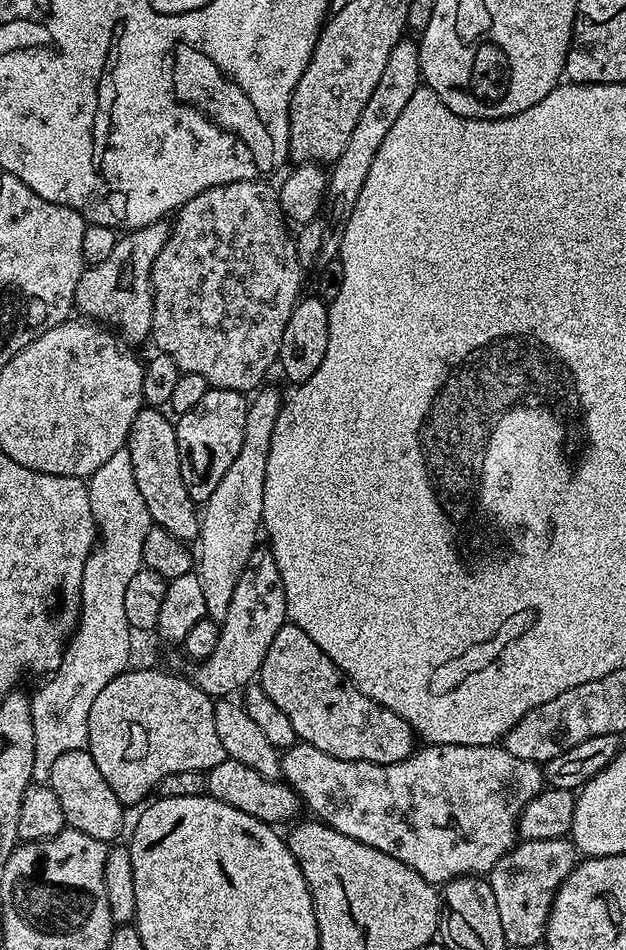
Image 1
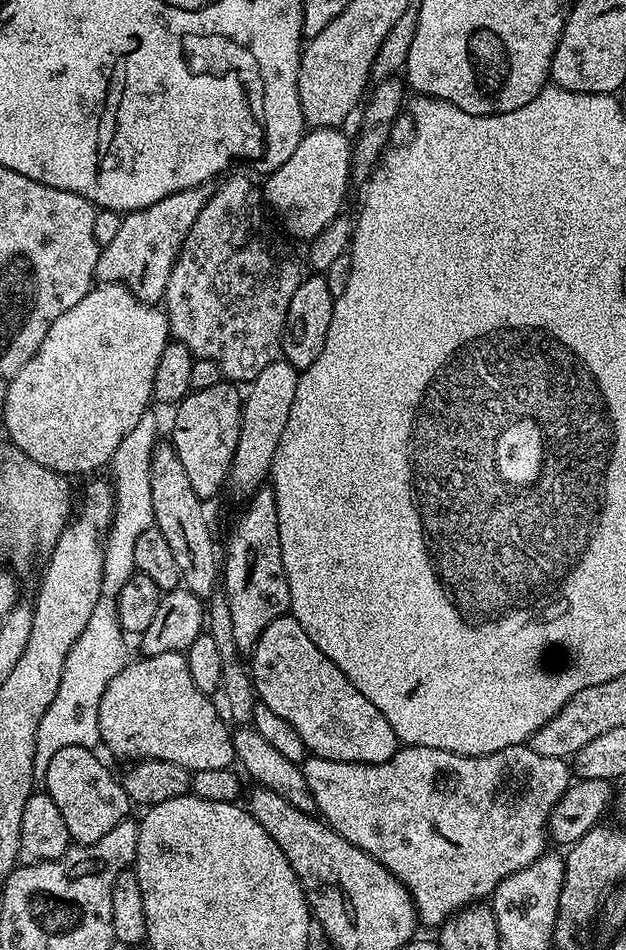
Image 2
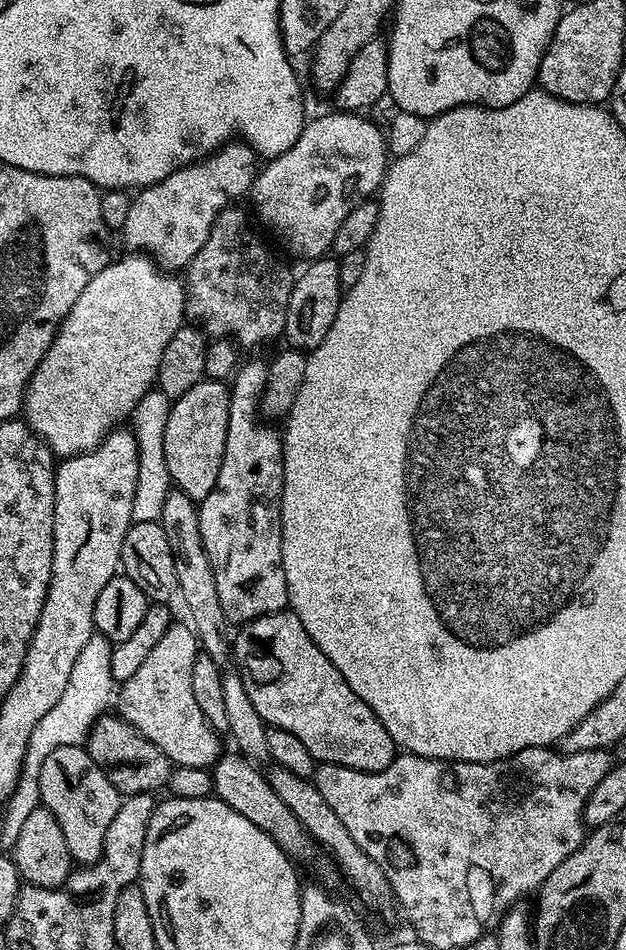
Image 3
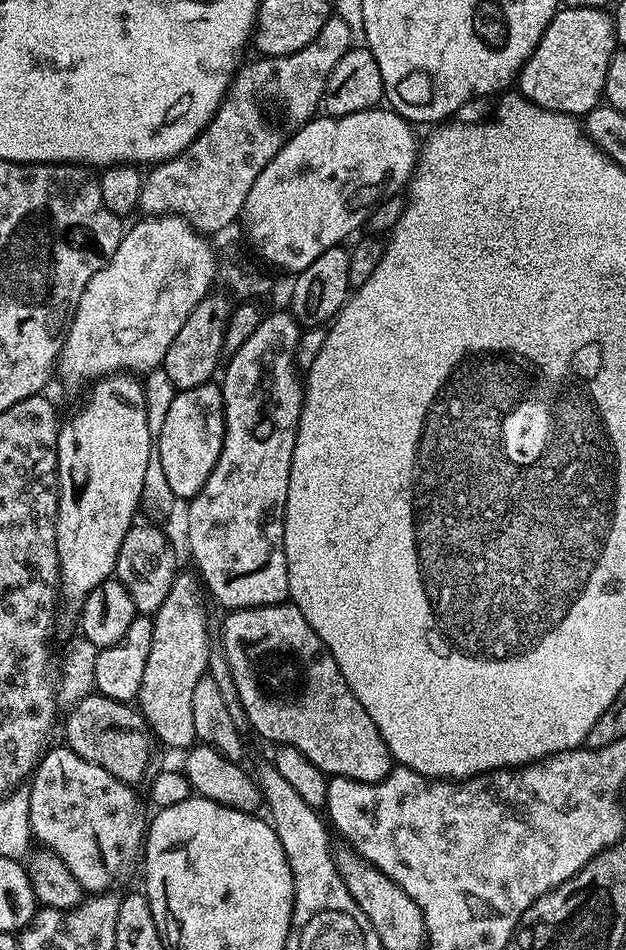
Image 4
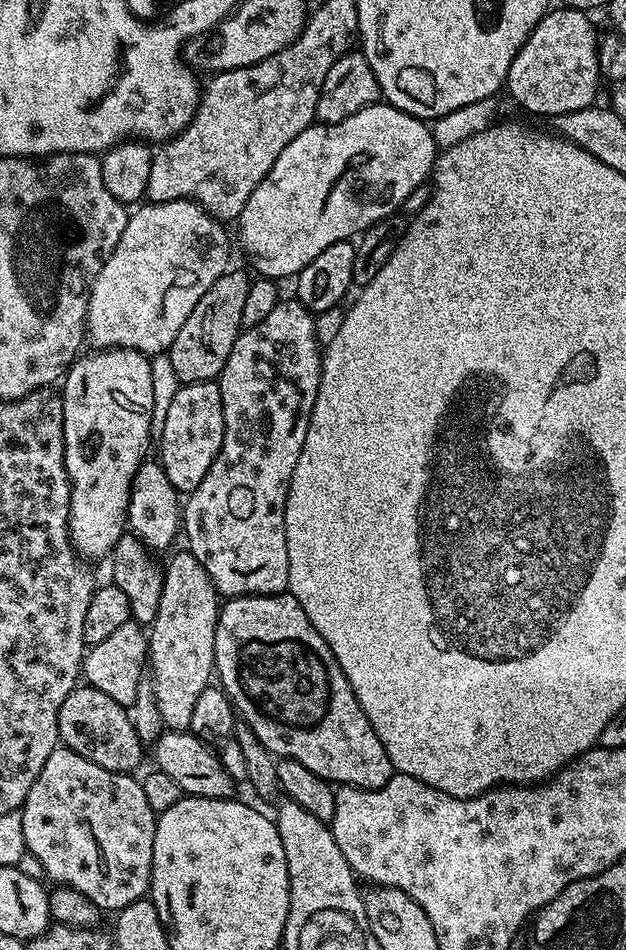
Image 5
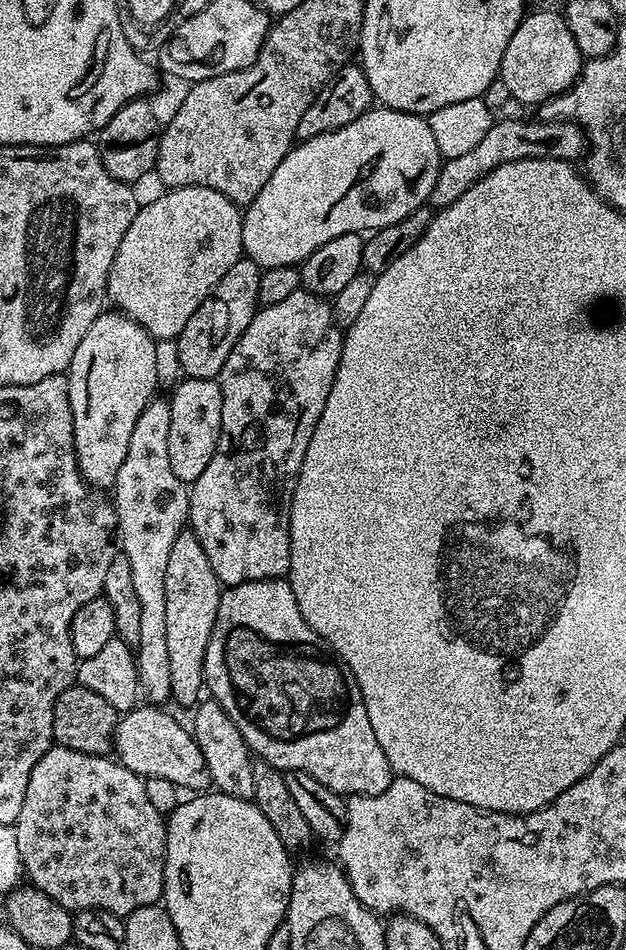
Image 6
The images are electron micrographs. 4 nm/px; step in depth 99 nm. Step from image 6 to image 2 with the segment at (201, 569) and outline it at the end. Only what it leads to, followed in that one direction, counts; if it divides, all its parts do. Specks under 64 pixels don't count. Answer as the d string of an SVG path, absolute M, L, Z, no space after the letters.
M163 652L157 656L141 655L139 659L125 663L121 672L110 682L110 686L106 686L106 694L102 694L102 702L98 706L100 744L108 747L114 755L128 760L127 762L165 760L189 770L232 768L236 758L232 732L227 728L229 725L221 709L216 709L208 701L211 700L209 693L194 686L187 655L183 652Z

